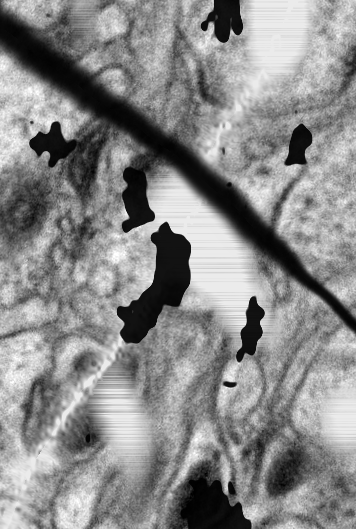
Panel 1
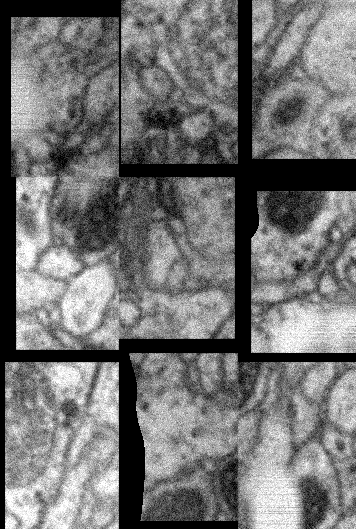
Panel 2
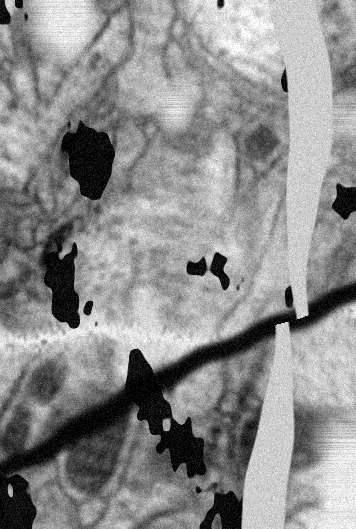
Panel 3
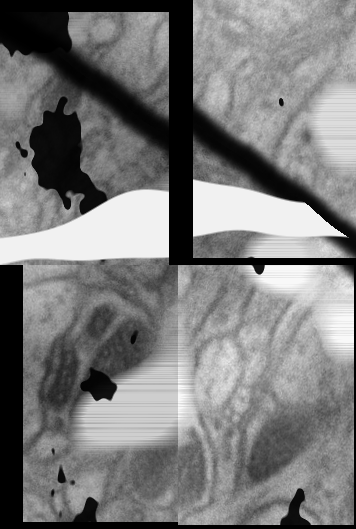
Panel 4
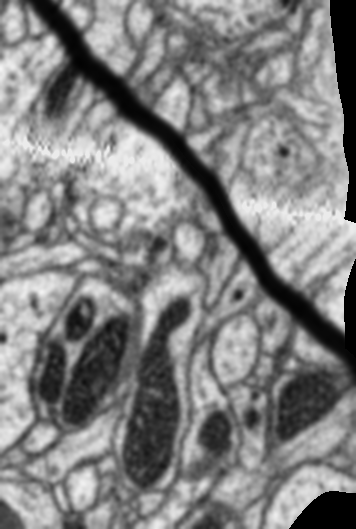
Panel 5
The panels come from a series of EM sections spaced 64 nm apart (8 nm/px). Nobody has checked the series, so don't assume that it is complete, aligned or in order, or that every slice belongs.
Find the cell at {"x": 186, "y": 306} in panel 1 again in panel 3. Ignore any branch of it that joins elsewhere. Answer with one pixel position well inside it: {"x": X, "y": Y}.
{"x": 149, "y": 302}

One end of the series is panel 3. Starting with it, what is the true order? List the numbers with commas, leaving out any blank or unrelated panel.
3, 5, 4, 1, 2

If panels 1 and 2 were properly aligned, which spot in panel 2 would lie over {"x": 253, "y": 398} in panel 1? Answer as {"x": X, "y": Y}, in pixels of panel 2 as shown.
{"x": 260, "y": 36}

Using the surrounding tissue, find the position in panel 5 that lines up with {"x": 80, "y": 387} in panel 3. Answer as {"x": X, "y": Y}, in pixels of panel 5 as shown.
{"x": 106, "y": 325}

